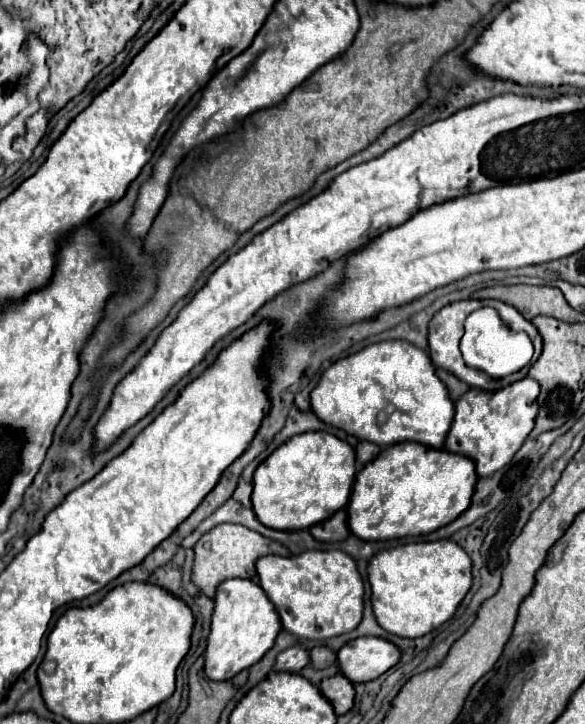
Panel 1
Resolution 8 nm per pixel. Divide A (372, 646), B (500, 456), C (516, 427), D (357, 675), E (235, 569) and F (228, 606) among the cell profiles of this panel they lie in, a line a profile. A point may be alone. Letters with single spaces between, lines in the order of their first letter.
A D
B C
E
F

